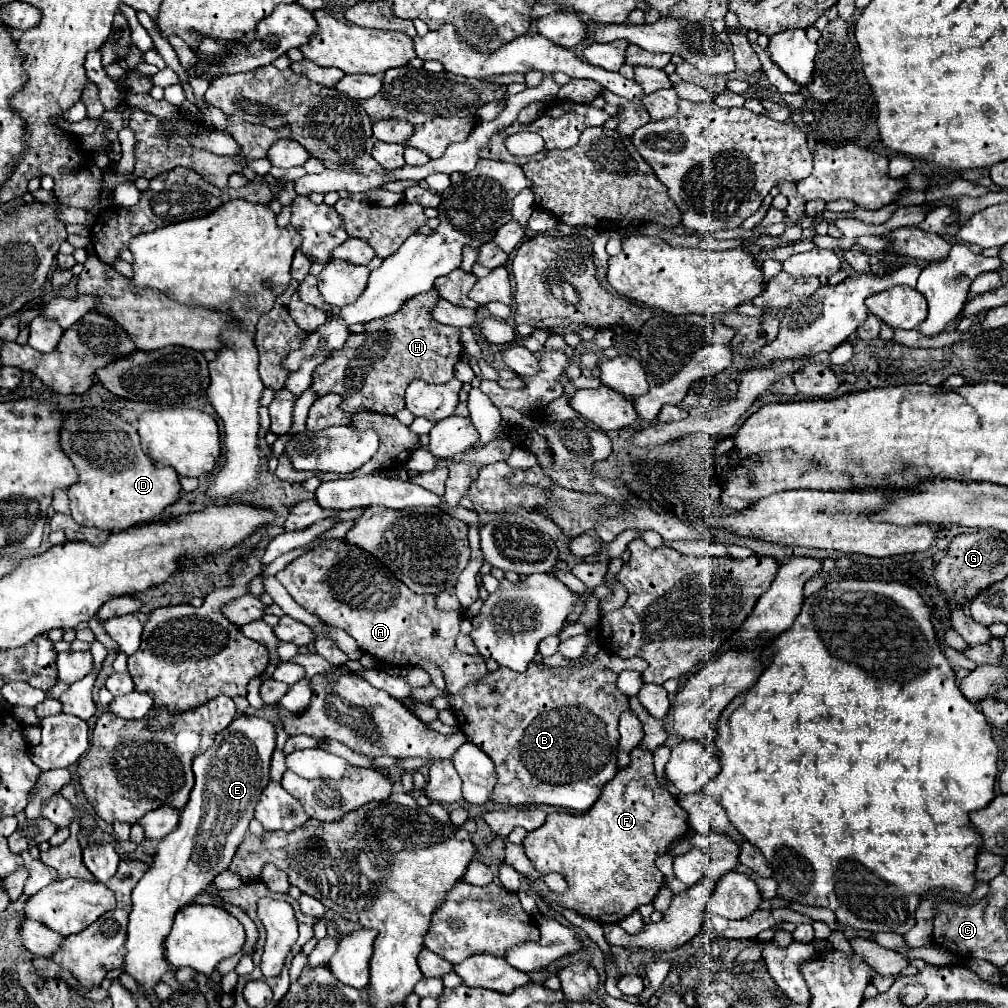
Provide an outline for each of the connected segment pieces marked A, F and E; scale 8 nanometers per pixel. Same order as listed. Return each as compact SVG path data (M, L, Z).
M323 540L287 564L275 578L301 608L317 614L325 624L343 628L373 658L391 666L417 666L421 658L431 658L445 672L449 694L461 692L487 674L483 656L469 656L455 648L463 612L437 610L433 594L411 592L389 568L383 568L373 554L359 546L345 540Z
M641 748L631 750L631 762L629 766L621 768L613 780L609 780L603 786L603 794L593 804L593 808L585 814L567 814L557 812L549 814L549 820L529 832L523 840L523 848L539 876L549 872L559 872L565 876L569 884L567 894L553 894L543 880L535 878L529 880L529 888L537 892L541 898L557 902L563 908L575 910L581 916L587 916L599 924L615 924L621 922L625 916L633 914L639 906L651 904L659 888L663 886L663 874L657 870L655 860L669 852L671 844L675 840L681 840L677 836L685 836L689 832L687 812L679 806L677 798L669 794L669 790L663 790L653 774L653 754Z
M241 716L231 722L225 732L217 734L215 744L197 756L193 760L193 772L195 772L195 786L189 794L187 806L181 810L179 826L177 830L169 832L165 838L159 840L159 844L153 850L153 860L149 870L143 874L143 878L137 882L133 888L131 900L133 900L133 910L129 914L129 926L127 926L127 940L125 940L125 972L135 978L139 984L139 992L149 1000L155 1002L155 984L161 982L163 974L169 970L169 964L163 954L163 942L171 932L173 918L175 914L193 902L195 896L203 894L215 880L215 876L223 870L229 868L237 846L245 840L245 834L249 830L249 822L253 820L255 806L269 784L269 764L271 764L271 754L275 750L275 728L263 718L257 716Z

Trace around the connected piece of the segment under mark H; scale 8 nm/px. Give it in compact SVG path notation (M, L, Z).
M433 290L425 296L415 296L409 304L403 304L393 316L373 320L359 336L349 336L341 352L333 352L313 372L313 390L319 396L335 392L345 398L345 410L373 410L395 416L403 410L405 388L413 380L427 380L431 384L443 384L453 378L453 366L461 358L459 328L439 324L429 316L429 308L439 300Z

